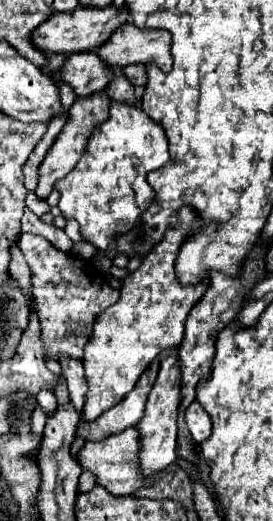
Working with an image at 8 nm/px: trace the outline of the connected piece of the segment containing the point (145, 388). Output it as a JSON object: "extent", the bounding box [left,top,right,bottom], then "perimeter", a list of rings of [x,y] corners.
{"extent":[78,359,158,441],"perimeter":[[[158,359],[150,363],[150,367],[138,379],[136,387],[116,407],[108,409],[92,423],[80,421],[78,437],[84,437],[86,441],[100,441],[102,437],[110,437],[110,433],[118,433],[122,429],[134,427],[144,413],[146,397],[156,381],[156,375],[158,375]]]}

